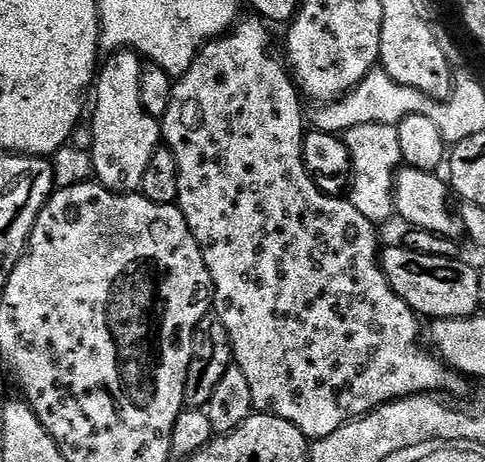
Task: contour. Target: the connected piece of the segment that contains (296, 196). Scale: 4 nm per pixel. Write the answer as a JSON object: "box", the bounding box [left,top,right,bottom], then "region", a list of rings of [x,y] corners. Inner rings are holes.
{"box":[162,16,458,440],"region":[[[251,16],[241,17],[237,21],[236,25],[228,31],[227,34],[221,34],[219,38],[213,38],[210,42],[205,42],[199,54],[197,54],[194,64],[190,69],[184,73],[181,78],[175,79],[172,88],[172,99],[170,100],[170,108],[162,119],[162,142],[165,147],[168,148],[169,152],[173,154],[174,160],[177,162],[177,198],[175,205],[179,206],[181,212],[184,214],[186,224],[190,228],[190,232],[194,236],[194,240],[200,246],[200,251],[204,257],[204,263],[206,268],[210,272],[210,280],[212,281],[212,301],[214,303],[214,314],[222,320],[222,324],[226,328],[228,333],[228,343],[232,346],[232,356],[234,364],[238,369],[242,370],[246,381],[250,384],[250,393],[253,397],[252,408],[253,411],[261,414],[273,414],[278,416],[282,420],[290,420],[290,424],[294,424],[294,428],[301,430],[305,436],[310,440],[317,438],[325,438],[330,436],[334,432],[338,432],[338,428],[342,428],[346,424],[351,422],[357,422],[359,418],[364,418],[367,414],[374,413],[379,406],[385,406],[387,402],[396,402],[399,398],[412,398],[415,394],[427,394],[431,395],[433,392],[440,392],[436,390],[452,390],[456,386],[458,381],[457,375],[453,371],[449,370],[439,358],[436,357],[435,353],[431,349],[423,348],[420,350],[420,342],[422,346],[422,322],[418,317],[415,310],[412,310],[406,304],[406,300],[402,300],[396,293],[390,288],[390,284],[384,276],[384,270],[380,266],[380,256],[382,253],[382,243],[378,237],[377,227],[373,222],[368,220],[366,216],[362,216],[361,212],[358,212],[354,208],[354,204],[349,202],[349,199],[344,196],[333,196],[331,194],[321,194],[320,189],[314,184],[314,180],[310,180],[310,176],[306,172],[304,167],[304,135],[306,133],[306,110],[300,107],[302,103],[302,95],[289,71],[282,65],[278,59],[272,55],[272,42],[268,39],[269,27],[265,25],[259,17]]]}

